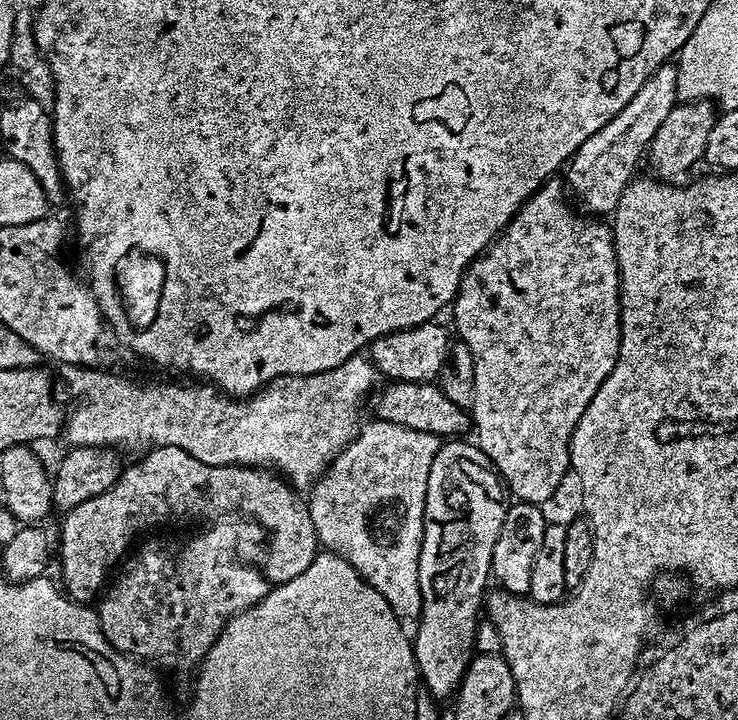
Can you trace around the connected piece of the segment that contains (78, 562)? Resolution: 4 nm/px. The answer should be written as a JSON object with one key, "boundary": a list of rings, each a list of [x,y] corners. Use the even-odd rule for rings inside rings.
{"boundary":[[[156,446],[149,452],[152,453],[142,457],[137,464],[132,464],[129,468],[127,465],[121,471],[120,479],[105,492],[82,502],[76,508],[67,509],[65,516],[68,517],[60,528],[60,572],[64,575],[63,587],[72,600],[91,601],[91,596],[105,587],[104,579],[107,578],[108,571],[125,559],[129,551],[127,548],[131,546],[136,531],[147,524],[164,524],[171,516],[212,516],[215,512],[240,514],[242,508],[248,508],[248,514],[255,512],[252,520],[260,516],[255,523],[261,529],[272,532],[272,537],[266,545],[266,552],[272,555],[272,564],[263,563],[262,571],[264,577],[273,585],[290,582],[314,562],[318,555],[318,541],[310,510],[301,493],[283,475],[260,466],[206,466],[206,462],[198,462],[198,458],[186,454],[181,448]]]}

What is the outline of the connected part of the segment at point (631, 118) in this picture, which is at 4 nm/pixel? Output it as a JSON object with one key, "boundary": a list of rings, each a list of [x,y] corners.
{"boundary":[[[672,62],[663,64],[658,71],[650,74],[642,90],[638,90],[638,94],[634,94],[634,98],[630,98],[630,102],[626,102],[626,106],[618,114],[614,114],[614,118],[610,118],[610,122],[606,122],[602,130],[598,130],[598,134],[582,142],[582,146],[570,161],[566,180],[571,191],[573,188],[584,199],[589,213],[615,213],[626,186],[632,183],[637,175],[636,167],[640,160],[642,164],[654,134],[658,134],[658,126],[662,126],[662,122],[666,122],[666,117],[670,115],[670,110],[676,108],[677,94],[677,65]]]}

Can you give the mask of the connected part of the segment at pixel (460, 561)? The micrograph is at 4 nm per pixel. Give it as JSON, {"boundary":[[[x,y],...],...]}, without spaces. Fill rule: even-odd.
{"boundary":[[[452,438],[441,443],[438,454],[434,454],[426,486],[424,541],[418,562],[422,610],[420,623],[414,629],[414,649],[419,679],[435,698],[451,697],[455,693],[474,655],[473,640],[480,616],[478,614],[482,612],[482,597],[489,587],[487,584],[490,584],[494,542],[498,542],[498,530],[502,530],[506,511],[505,485],[489,464],[485,452],[475,443],[467,444],[466,441],[464,438]]]}

